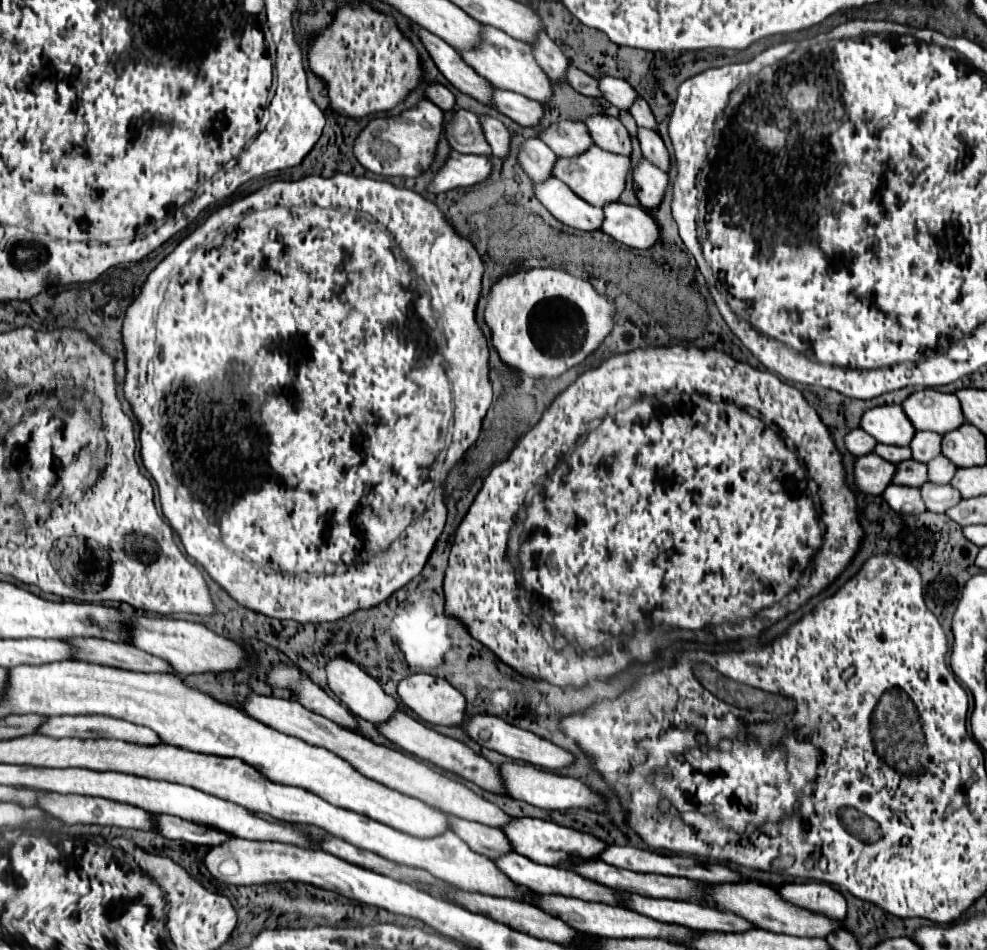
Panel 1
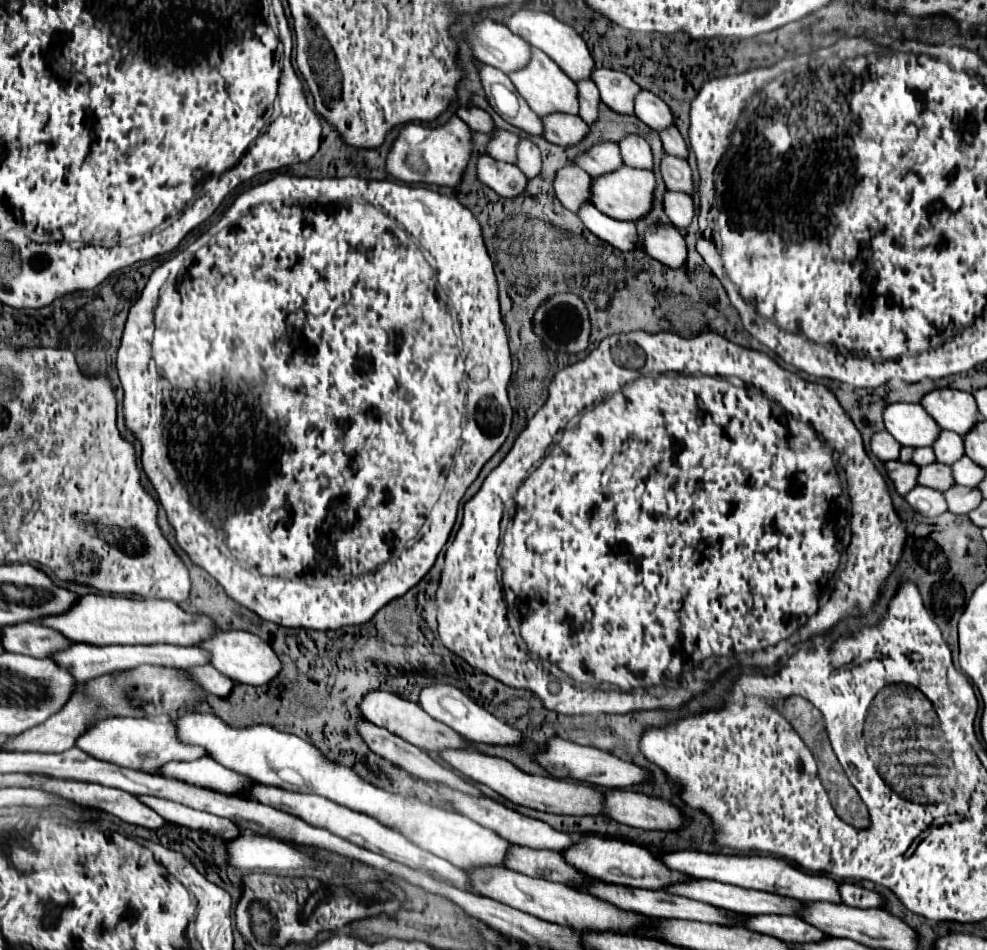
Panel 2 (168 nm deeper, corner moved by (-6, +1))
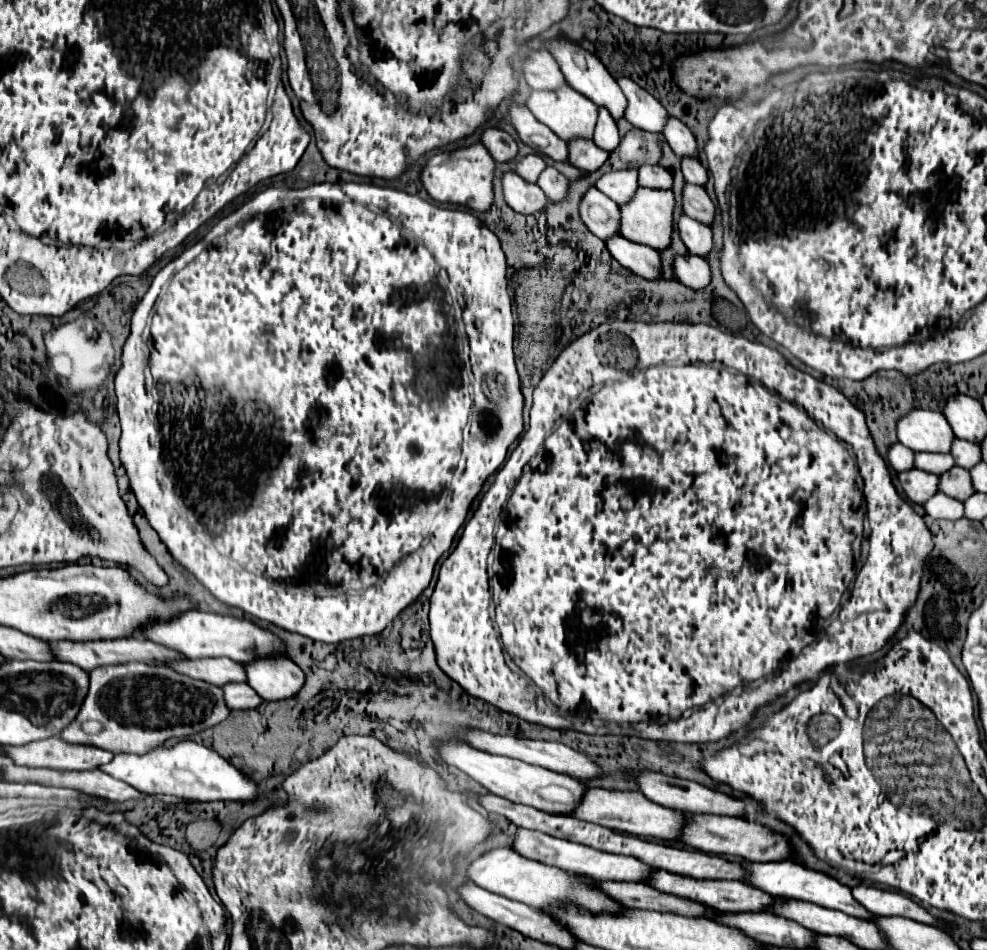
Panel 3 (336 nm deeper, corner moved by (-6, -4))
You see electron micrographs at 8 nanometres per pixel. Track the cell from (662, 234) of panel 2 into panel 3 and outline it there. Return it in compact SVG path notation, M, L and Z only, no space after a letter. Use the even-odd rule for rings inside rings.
M676 254L672 268L674 268L676 278L684 286L690 286L694 290L704 288L706 282L710 282L710 268L708 268L706 260L700 258L700 256L694 256L694 254L686 254L686 256Z

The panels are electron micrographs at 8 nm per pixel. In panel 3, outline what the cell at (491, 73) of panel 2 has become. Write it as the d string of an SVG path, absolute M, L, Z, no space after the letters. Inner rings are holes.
M510 104L512 124L524 144L538 154L546 154L554 160L566 160L566 142L560 140L548 126L538 122L524 104Z

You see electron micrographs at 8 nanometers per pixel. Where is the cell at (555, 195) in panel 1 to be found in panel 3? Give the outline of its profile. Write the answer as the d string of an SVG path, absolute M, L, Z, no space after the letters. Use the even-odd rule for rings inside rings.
M610 236L606 240L606 248L624 268L630 268L634 274L648 280L660 276L660 258L654 248L626 240L624 236Z

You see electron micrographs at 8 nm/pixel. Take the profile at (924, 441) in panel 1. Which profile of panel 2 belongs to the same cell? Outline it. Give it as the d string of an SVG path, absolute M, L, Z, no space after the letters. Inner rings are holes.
M942 431L934 443L934 453L940 463L948 463L948 465L956 463L964 455L962 437L954 431Z

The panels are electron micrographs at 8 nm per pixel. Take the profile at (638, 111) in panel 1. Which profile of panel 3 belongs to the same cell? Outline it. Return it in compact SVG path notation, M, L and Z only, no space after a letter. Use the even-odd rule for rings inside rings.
M682 158L682 174L690 184L700 184L704 186L708 176L706 176L706 168L694 160L694 158Z

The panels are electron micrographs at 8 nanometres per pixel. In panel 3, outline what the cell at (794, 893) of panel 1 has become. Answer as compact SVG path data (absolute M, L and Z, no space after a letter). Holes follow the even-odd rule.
M854 886L852 896L872 914L876 916L904 916L910 920L918 920L922 924L932 924L940 926L920 904L910 900L908 896L900 892L888 892L888 890L878 890L874 886Z

